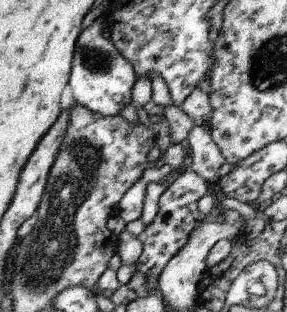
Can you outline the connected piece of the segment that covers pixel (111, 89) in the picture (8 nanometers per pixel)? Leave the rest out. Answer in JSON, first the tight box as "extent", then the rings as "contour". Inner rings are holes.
{"extent":[70,16,138,116],"contour":[[[103,16],[81,32],[73,63],[70,98],[73,103],[83,105],[93,112],[105,116],[119,115],[132,101],[132,92],[138,76],[133,65],[124,57],[120,49],[101,36]]]}

